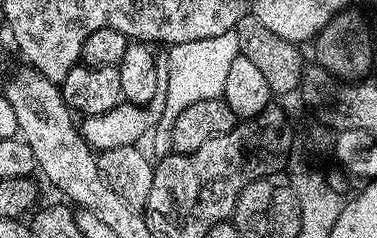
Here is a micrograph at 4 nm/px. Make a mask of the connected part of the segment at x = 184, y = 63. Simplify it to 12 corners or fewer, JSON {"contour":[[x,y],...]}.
{"contour":[[235,29],[173,44],[162,120],[140,149],[161,161],[178,114],[221,97],[240,55]]}

